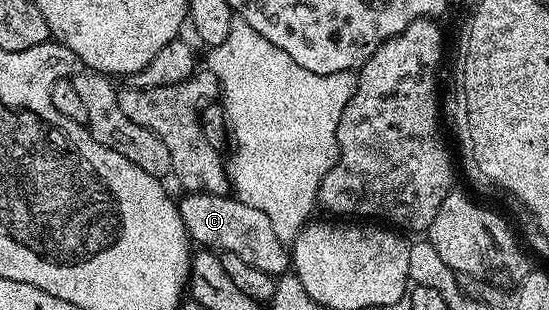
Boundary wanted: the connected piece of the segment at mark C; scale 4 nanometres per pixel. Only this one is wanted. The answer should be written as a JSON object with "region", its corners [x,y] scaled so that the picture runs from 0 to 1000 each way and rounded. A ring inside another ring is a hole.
{"region":[[[339,623],[335,635],[326,652],[330,706],[346,771],[361,797],[437,826],[448,852],[457,852],[457,865],[472,865],[481,884],[510,890],[528,868],[530,819],[521,784],[501,761],[494,710],[486,710],[472,671],[457,671],[457,658],[443,658],[417,626]]]}

